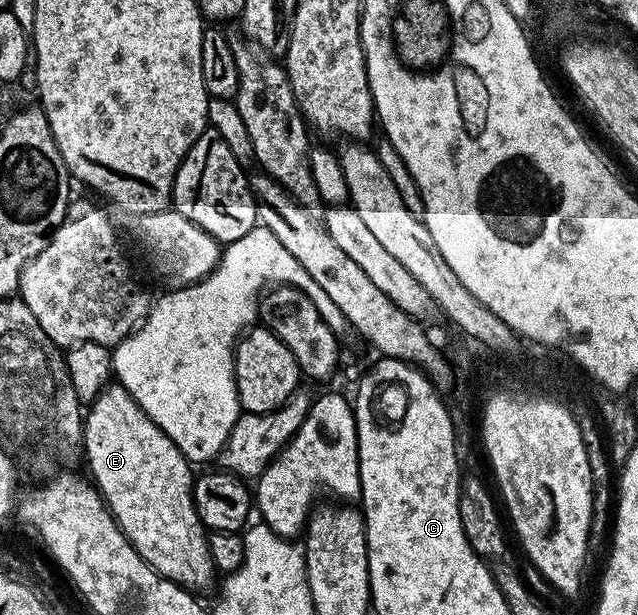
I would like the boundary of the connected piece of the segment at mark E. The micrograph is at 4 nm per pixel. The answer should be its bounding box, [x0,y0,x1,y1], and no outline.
[82,382,217,590]

